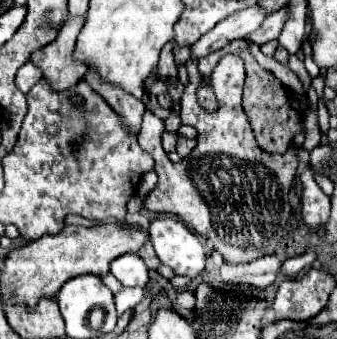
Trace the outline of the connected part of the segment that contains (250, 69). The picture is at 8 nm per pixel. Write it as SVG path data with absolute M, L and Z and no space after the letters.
M233 40L227 48L221 48L217 52L213 52L211 56L205 56L203 60L199 60L199 74L203 76L203 82L209 80L213 68L217 66L217 62L225 56L225 54L237 54L243 58L245 62L245 90L243 90L243 110L247 114L247 118L251 120L251 126L253 126L253 132L255 132L255 138L261 146L261 150L269 152L269 154L285 154L287 152L287 146L289 146L289 140L299 132L299 130L305 130L305 124L303 124L303 114L293 110L287 102L287 88L269 72L269 70L263 70L249 46L245 40Z

